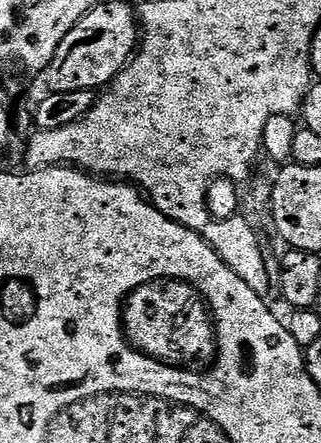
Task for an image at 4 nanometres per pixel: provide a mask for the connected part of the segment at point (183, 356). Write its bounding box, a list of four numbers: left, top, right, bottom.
[123,280,217,366]

